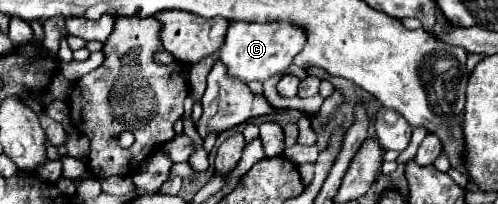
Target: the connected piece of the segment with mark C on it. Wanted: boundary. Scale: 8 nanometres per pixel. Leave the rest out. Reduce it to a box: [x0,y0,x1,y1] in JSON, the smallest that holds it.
[221,20,307,82]

